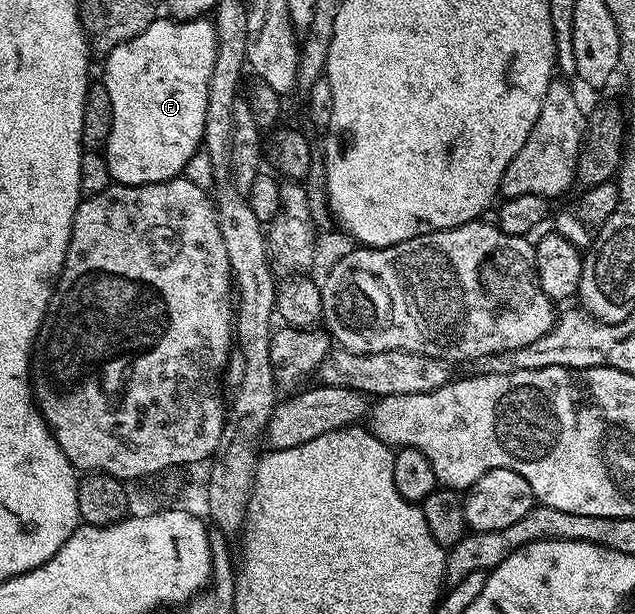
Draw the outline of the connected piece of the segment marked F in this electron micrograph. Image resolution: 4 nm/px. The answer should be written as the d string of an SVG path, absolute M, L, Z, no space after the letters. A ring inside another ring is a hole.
M169 16L158 17L150 26L143 28L139 36L119 44L107 55L104 55L105 75L103 81L107 88L107 96L111 96L113 105L113 119L111 120L111 136L104 148L104 156L107 160L110 179L119 186L142 186L143 184L155 184L166 182L172 178L184 175L187 160L195 156L197 150L202 149L203 120L207 120L207 88L211 84L211 68L215 68L215 56L217 55L217 33L212 21L208 17L199 17L189 21L174 21Z

